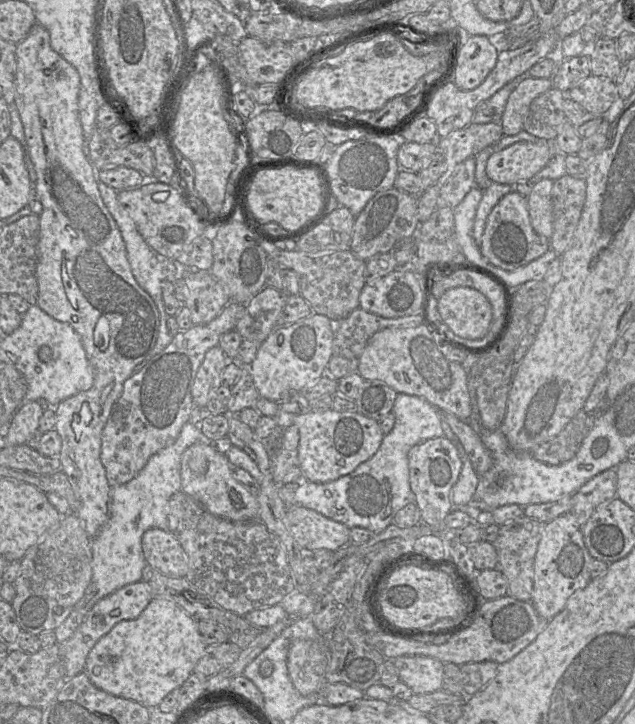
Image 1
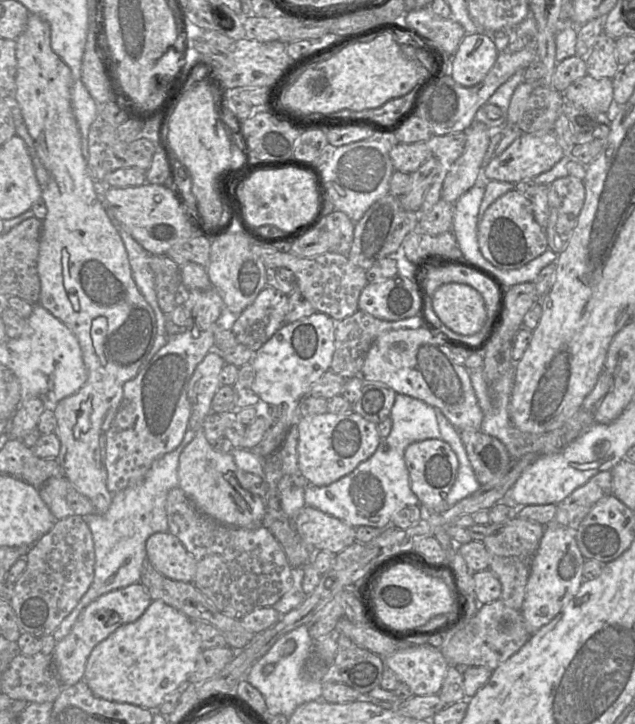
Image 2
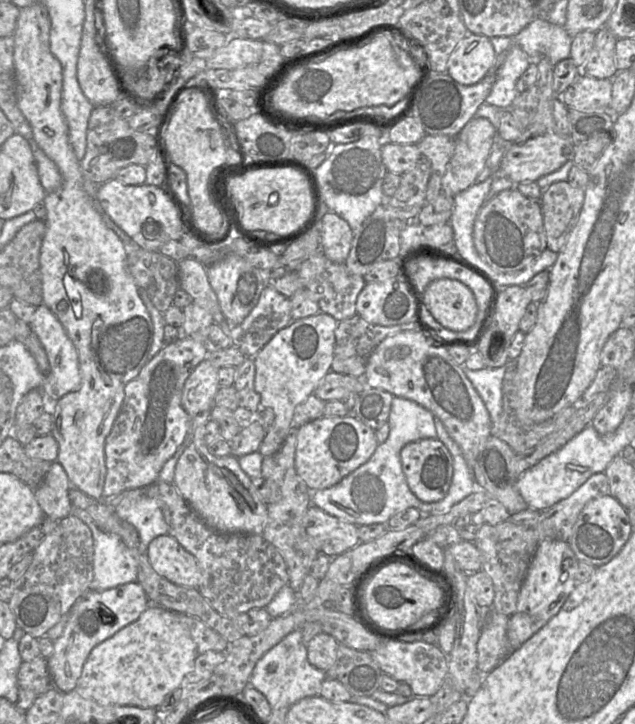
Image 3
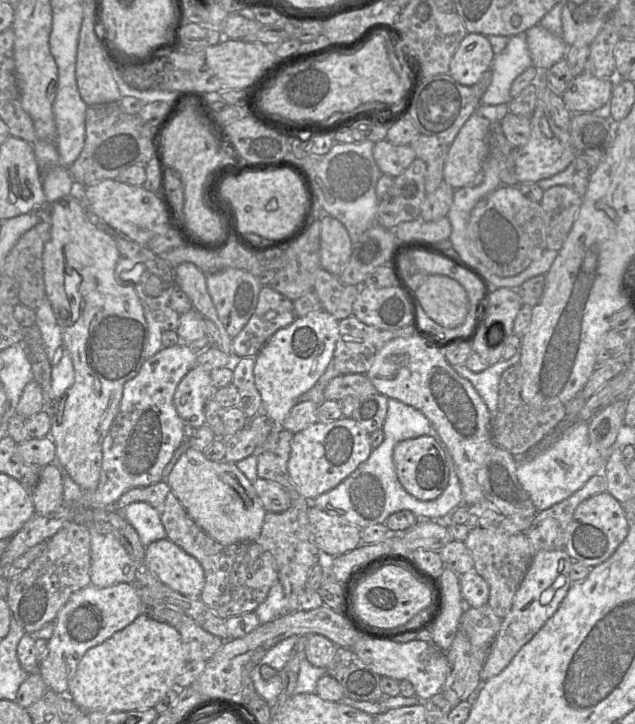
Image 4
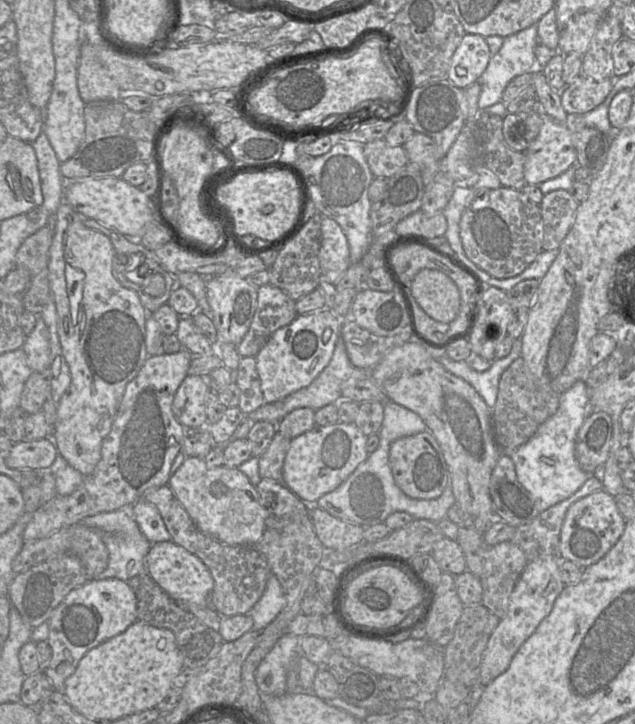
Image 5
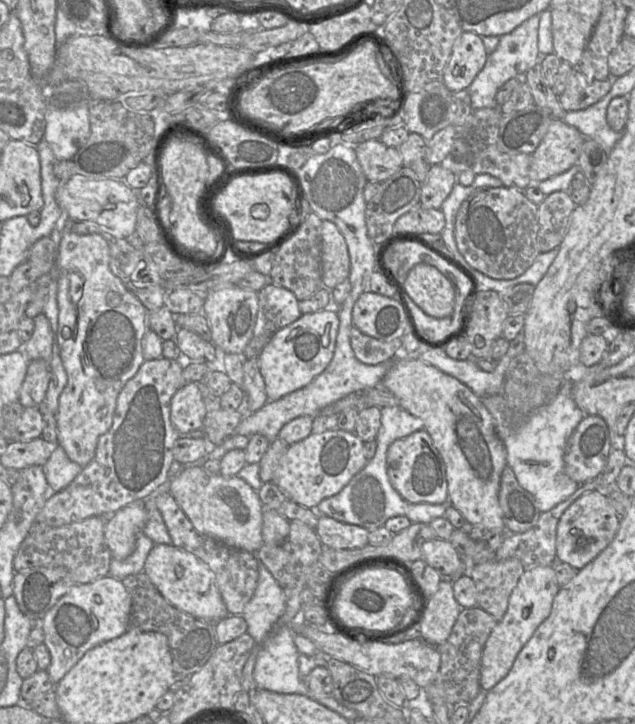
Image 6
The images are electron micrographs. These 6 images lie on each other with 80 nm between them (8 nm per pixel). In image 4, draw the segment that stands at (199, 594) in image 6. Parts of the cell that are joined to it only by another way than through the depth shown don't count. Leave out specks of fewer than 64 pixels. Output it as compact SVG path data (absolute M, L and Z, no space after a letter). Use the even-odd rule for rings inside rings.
M167 538L146 547L146 562L156 578L171 590L189 598L200 598L204 570L191 555Z

